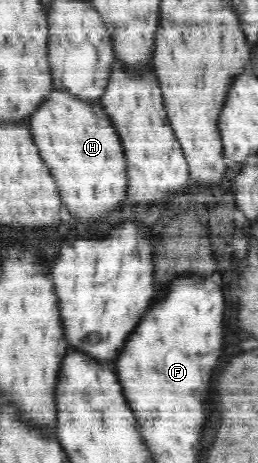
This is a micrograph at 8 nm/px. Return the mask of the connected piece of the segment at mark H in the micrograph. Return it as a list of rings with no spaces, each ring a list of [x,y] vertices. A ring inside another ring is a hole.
[[[54,89],[34,111],[29,128],[43,163],[60,189],[62,202],[72,213],[71,217],[82,219],[88,227],[95,227],[96,219],[110,215],[120,201],[127,199],[126,158],[118,132],[100,103],[83,103]]]

